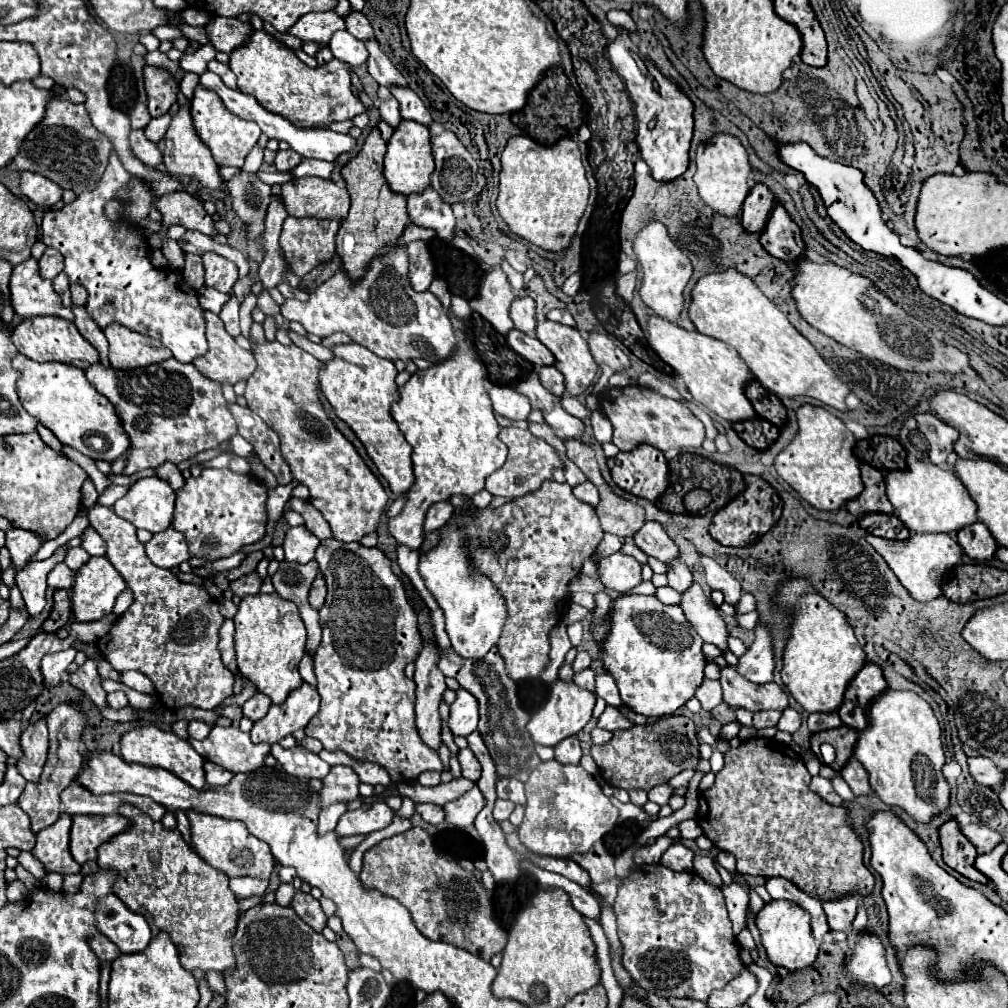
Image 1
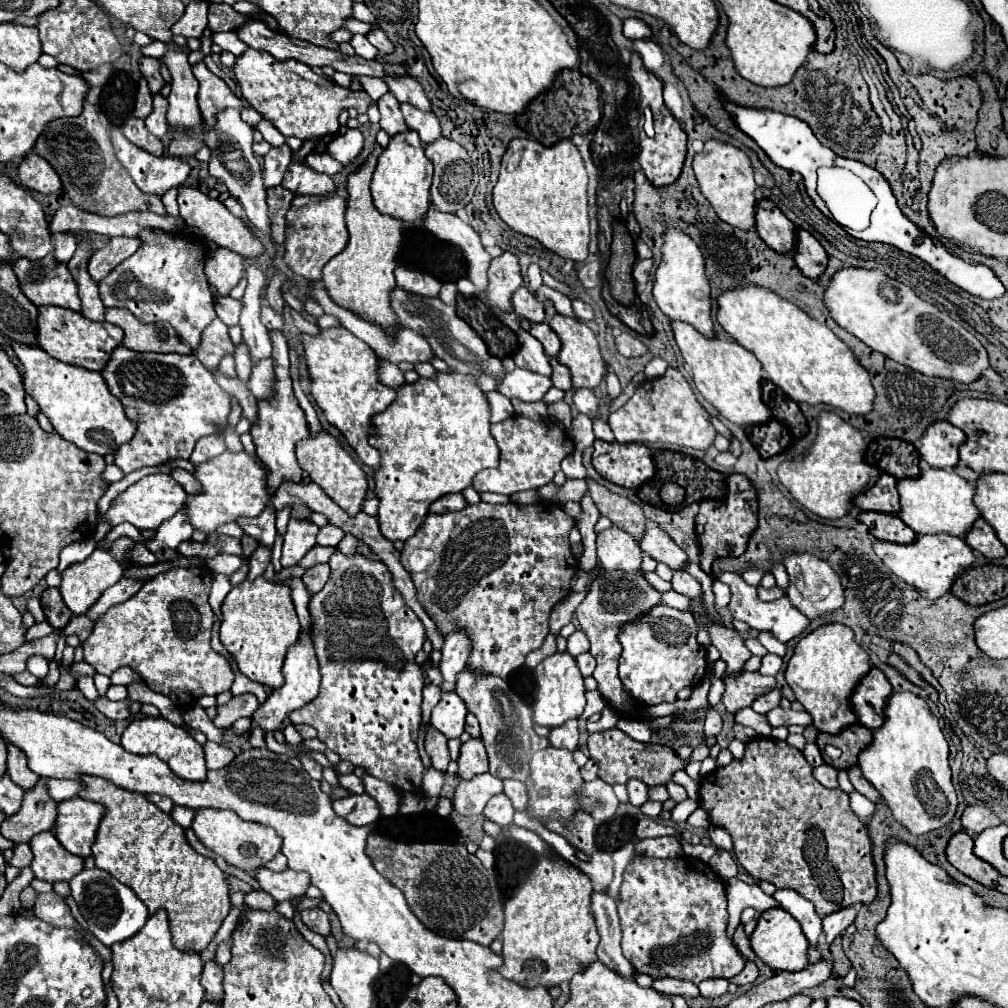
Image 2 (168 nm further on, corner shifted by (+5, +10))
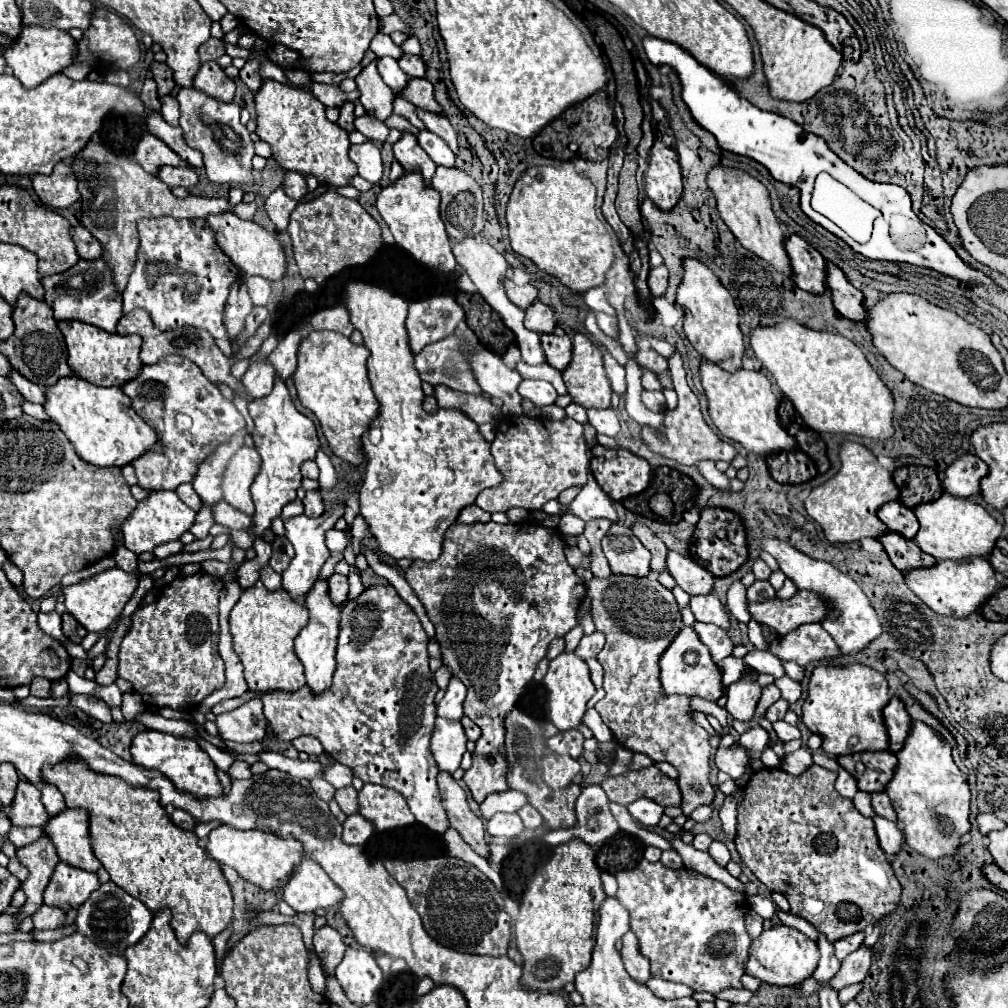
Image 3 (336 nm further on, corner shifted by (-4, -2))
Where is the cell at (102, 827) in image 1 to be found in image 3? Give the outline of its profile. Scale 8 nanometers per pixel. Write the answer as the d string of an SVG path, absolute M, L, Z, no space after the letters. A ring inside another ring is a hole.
M66 808L58 816L48 820L44 830L52 838L62 862L88 872L96 872L102 864L92 852L88 826L88 812Z

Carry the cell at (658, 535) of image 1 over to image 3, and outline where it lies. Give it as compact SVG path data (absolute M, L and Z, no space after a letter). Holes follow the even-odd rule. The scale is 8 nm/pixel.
M670 550L666 560L666 570L676 580L676 584L688 594L708 594L712 590L714 576L688 556Z

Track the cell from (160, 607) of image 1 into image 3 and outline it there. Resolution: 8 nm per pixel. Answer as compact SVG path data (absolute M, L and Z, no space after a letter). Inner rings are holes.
M196 572L192 576L174 580L170 588L154 602L140 606L132 614L132 626L120 642L118 652L118 676L128 680L132 688L142 696L150 708L172 708L172 710L194 710L208 694L220 690L226 682L224 662L218 654L218 596L224 584L218 576Z

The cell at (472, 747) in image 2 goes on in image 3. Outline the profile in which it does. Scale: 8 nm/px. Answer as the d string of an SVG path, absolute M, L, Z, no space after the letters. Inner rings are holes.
M534 520L530 522L522 522L522 524L496 524L496 522L488 522L488 524L472 524L472 526L464 526L464 524L452 524L444 536L444 548L442 548L442 554L438 556L438 560L434 562L422 562L422 560L414 560L410 564L410 568L406 570L406 580L408 584L412 586L414 594L420 598L420 602L424 604L426 608L426 614L430 618L430 622L434 622L434 628L436 628L436 640L440 642L440 648L442 648L442 662L452 670L454 676L458 676L466 686L468 686L468 696L464 700L464 714L474 720L480 730L482 730L482 738L476 742L476 750L472 752L472 768L464 772L464 782L468 786L468 790L472 792L472 798L480 804L488 794L492 792L502 792L506 790L506 782L504 782L504 776L506 776L506 762L502 758L502 748L504 748L504 714L510 712L518 700L518 696L522 694L524 686L532 680L534 676L534 670L538 666L538 662L546 656L548 652L548 644L554 640L554 638L560 638L564 636L566 632L570 632L574 626L576 626L576 610L582 602L582 598L586 596L586 586L584 586L584 580L574 572L574 568L570 568L566 556L564 556L564 548L566 548L566 542L562 538L562 534L558 532L558 528L546 528Z

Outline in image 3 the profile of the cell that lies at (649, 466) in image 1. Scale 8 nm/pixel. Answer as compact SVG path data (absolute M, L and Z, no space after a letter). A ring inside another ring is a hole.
M600 444L590 450L590 470L612 500L640 494L652 480L652 468L644 458L622 448L608 450Z

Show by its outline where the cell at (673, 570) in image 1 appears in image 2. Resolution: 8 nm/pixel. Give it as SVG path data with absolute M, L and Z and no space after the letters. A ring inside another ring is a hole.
M675 572L671 584L673 584L675 592L679 592L679 594L691 598L691 600L695 600L695 598L699 598L703 594L701 592L701 584L687 572Z

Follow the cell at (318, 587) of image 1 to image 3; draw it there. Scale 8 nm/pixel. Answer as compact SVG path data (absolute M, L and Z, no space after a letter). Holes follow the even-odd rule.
M332 574L328 578L328 596L334 600L336 606L344 604L348 598L348 578L340 574Z

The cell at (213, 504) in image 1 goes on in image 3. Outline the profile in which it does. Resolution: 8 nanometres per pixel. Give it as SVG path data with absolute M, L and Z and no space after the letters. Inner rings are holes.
M242 446L228 462L228 468L224 470L220 482L224 500L248 516L252 516L254 512L250 486L256 478L256 472L260 472L260 454L254 448Z

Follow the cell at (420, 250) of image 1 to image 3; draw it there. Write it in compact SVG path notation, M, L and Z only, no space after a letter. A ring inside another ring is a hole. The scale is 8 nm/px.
M430 296L410 302L406 330L412 352L418 354L426 344L446 338L460 320L464 320L464 310L452 296Z

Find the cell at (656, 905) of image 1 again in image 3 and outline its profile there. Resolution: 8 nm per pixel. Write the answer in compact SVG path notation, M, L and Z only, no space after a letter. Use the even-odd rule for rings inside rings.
M642 860L636 868L632 870L624 870L624 872L618 872L616 874L616 880L618 880L618 894L616 898L620 900L620 904L630 912L630 926L634 930L634 934L638 936L638 942L640 942L640 954L646 956L650 960L650 972L652 976L660 976L664 980L670 980L670 982L680 982L680 984L688 984L692 986L696 992L712 992L712 994L718 994L720 990L726 990L726 988L742 988L742 974L746 972L744 970L744 964L748 960L748 948L750 948L750 936L746 934L746 928L744 928L744 914L748 912L748 900L746 896L742 894L736 894L732 892L728 886L724 886L722 882L716 882L696 870L690 870L690 868L678 868L678 870L672 870L672 868L666 868L662 862L648 862L648 860Z

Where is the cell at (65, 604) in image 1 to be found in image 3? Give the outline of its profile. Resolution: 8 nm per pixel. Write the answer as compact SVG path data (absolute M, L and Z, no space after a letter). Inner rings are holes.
M68 612L62 614L62 630L64 630L66 638L72 640L72 642L76 642L76 644L80 644L82 638L86 636L86 628L80 622L76 622L74 616L68 614Z

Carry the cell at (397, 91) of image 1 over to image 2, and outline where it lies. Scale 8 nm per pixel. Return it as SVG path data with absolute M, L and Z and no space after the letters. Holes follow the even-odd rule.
M401 104L401 112L405 116L407 126L419 134L423 144L431 144L437 138L441 138L441 126L435 114L419 112L417 108L411 108L411 104Z

